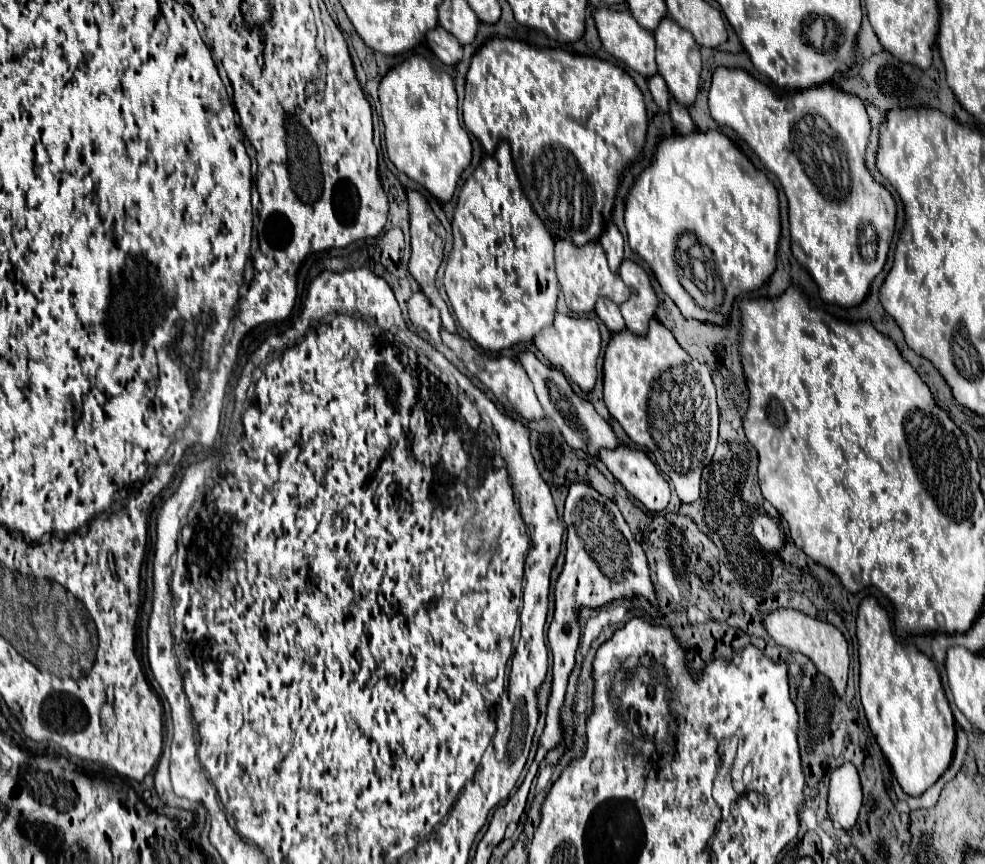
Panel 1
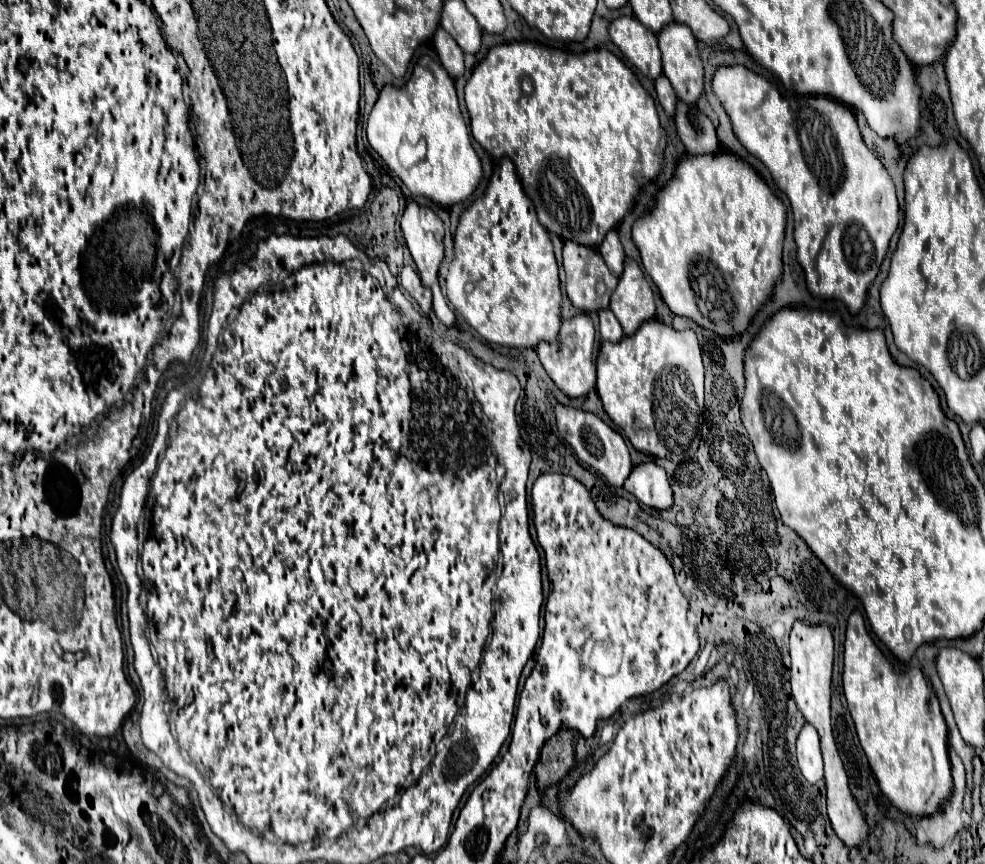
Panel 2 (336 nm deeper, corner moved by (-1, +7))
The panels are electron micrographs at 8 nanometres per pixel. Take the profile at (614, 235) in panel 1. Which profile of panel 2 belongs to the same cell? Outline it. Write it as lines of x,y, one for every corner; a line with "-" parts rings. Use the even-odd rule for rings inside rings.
612,230
608,232
608,236
604,238
604,242
600,244
600,254
604,256
604,262
608,264
608,270
614,274
614,276
620,276
622,274
622,264
624,264
624,248
620,244
620,238
618,238
618,232

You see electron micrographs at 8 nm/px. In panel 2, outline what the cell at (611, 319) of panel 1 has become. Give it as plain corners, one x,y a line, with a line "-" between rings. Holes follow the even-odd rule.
598,310
598,318
600,318
600,334
604,340
610,340
610,342
622,340
624,332
620,322
612,314
612,310

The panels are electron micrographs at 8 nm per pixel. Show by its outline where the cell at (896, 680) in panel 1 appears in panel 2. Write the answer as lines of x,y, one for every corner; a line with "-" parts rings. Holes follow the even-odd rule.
854,610
848,618
846,628
846,642
844,642
844,696
848,700
850,716
856,724
856,732
860,738
860,744
868,756
870,768
880,784
880,790
884,796
898,806
908,816
928,816
940,810
940,806
948,800
952,792
952,776
950,776
950,758
948,758
948,728
940,710
940,702
932,688
926,684
926,678
920,670
908,670
900,672
894,670
890,660
880,652
880,648
870,638
862,614
-
946,740
946,746
942,744
-
934,750
946,750
946,758
936,758
-
946,760
946,766
936,766
938,762

